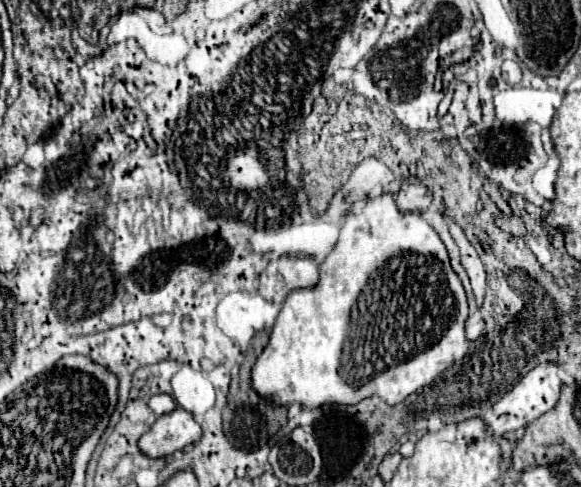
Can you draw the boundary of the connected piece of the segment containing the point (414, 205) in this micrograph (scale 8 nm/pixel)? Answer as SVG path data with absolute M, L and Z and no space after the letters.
M405 185L395 197L395 203L403 213L411 213L411 211L423 213L429 209L431 201L433 201L431 191L425 185Z

